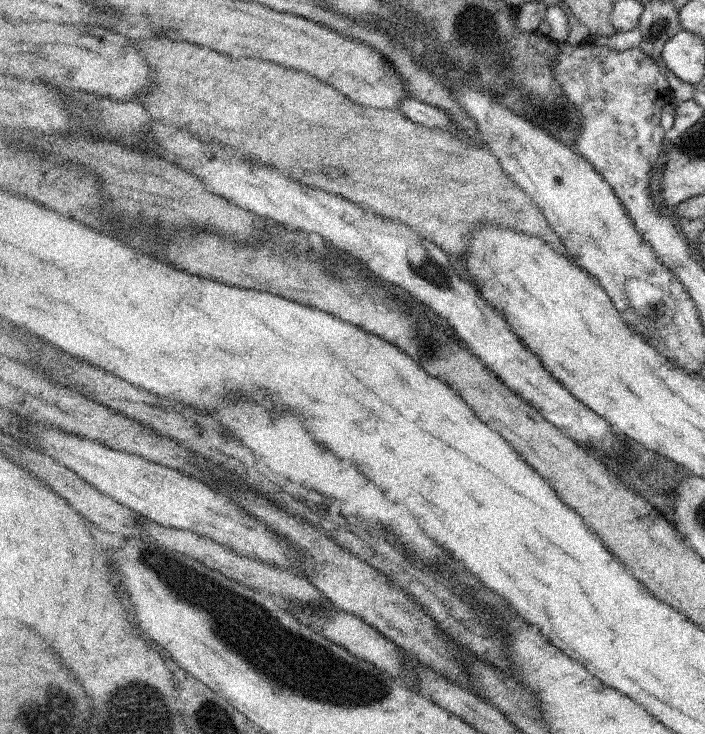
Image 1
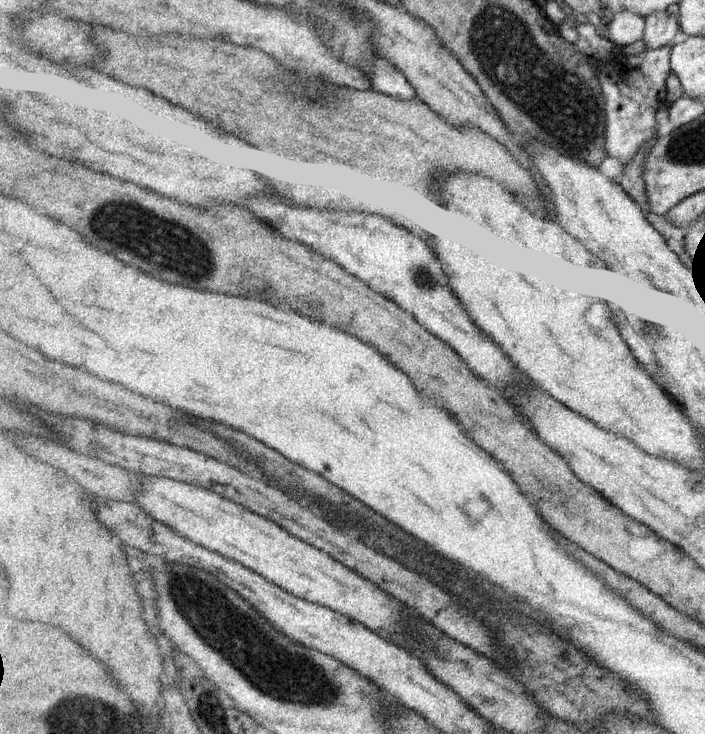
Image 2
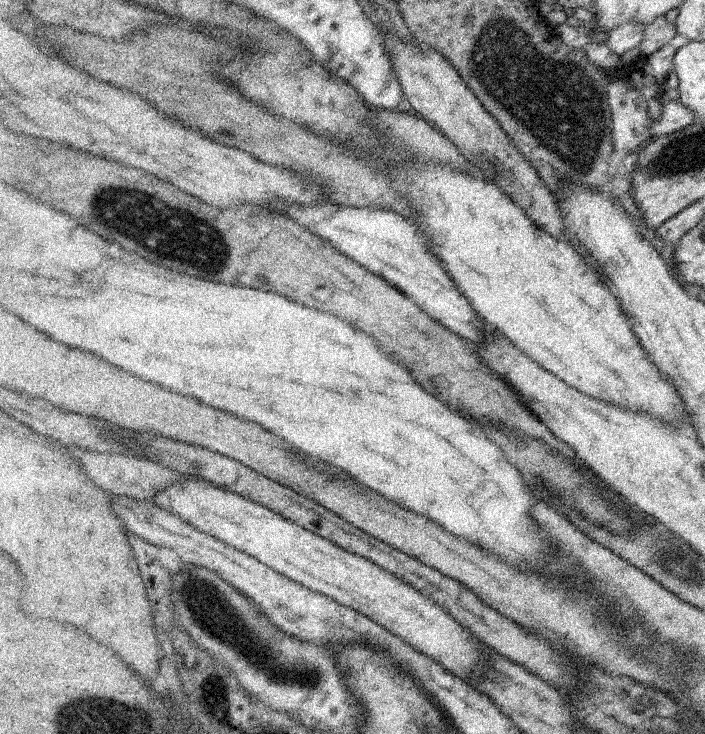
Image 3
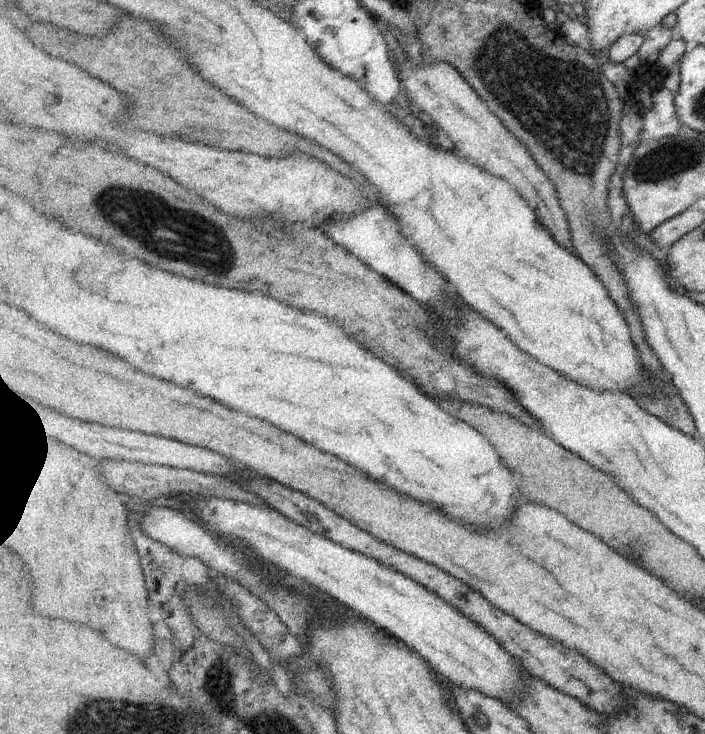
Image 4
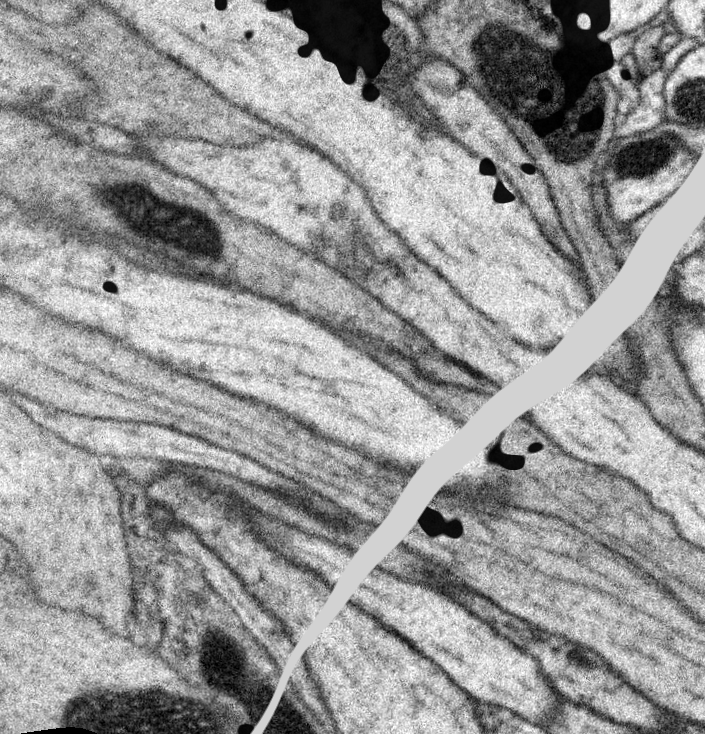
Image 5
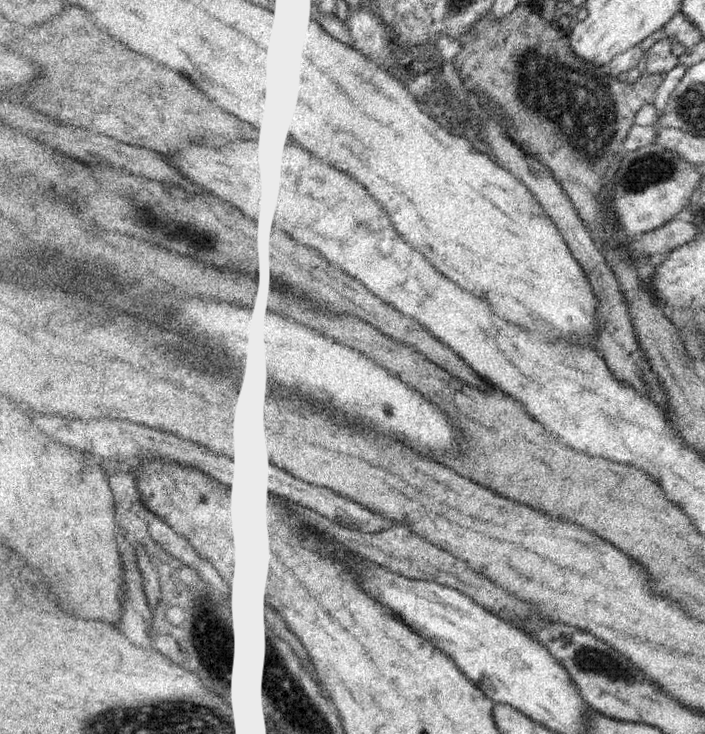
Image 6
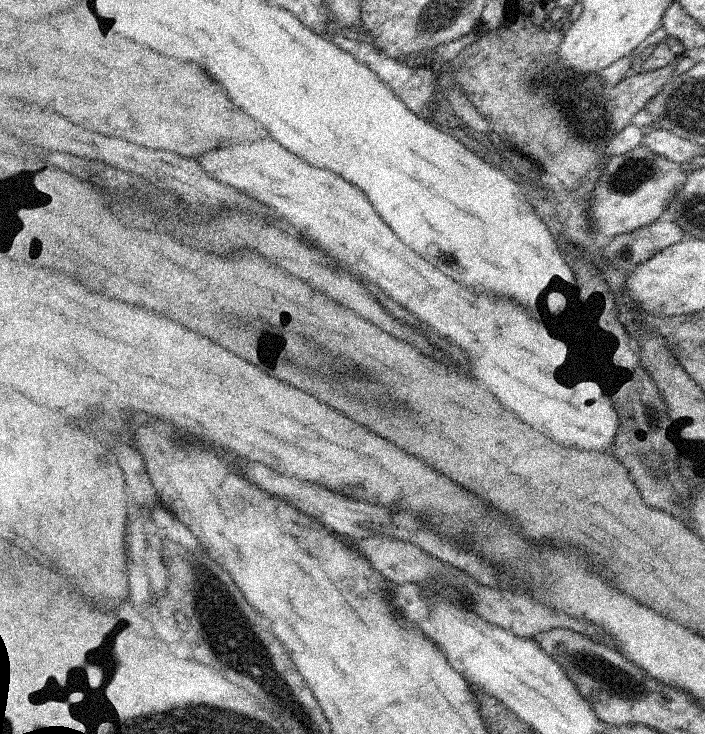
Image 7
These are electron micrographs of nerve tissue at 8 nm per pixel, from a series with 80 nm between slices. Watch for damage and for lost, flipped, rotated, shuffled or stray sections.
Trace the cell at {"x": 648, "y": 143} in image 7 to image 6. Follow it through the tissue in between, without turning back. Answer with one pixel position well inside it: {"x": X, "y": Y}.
{"x": 701, "y": 151}

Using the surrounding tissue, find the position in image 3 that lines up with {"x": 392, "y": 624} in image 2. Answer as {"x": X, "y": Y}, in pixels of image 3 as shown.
{"x": 396, "y": 613}

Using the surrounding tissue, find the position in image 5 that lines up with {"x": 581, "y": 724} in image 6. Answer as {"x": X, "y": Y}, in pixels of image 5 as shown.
{"x": 574, "y": 727}

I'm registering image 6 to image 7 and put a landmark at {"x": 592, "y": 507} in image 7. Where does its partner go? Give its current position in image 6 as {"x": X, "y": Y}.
{"x": 609, "y": 508}

